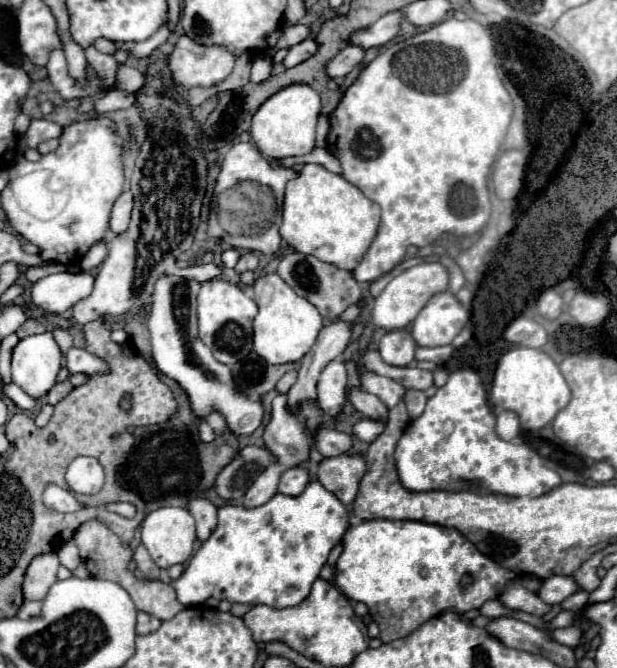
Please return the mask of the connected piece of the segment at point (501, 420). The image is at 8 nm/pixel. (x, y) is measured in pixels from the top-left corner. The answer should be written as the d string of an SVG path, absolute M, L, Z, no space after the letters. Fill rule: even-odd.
M498 412L496 416L496 434L502 440L514 440L520 434L520 422L514 412Z

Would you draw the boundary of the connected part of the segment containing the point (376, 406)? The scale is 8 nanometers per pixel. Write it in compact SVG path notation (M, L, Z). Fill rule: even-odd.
M352 388L350 390L350 402L366 418L378 420L378 422L388 422L388 408L382 404L382 400L378 396L368 394L360 388Z

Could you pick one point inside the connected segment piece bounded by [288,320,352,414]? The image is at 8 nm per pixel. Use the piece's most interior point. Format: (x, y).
(332, 340)

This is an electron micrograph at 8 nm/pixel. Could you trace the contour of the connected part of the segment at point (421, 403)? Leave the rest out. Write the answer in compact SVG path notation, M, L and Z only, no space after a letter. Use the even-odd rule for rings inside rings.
M408 390L404 402L406 402L406 410L408 410L408 414L410 414L410 420L422 416L422 410L424 410L424 406L426 406L426 396L424 396L424 392Z

